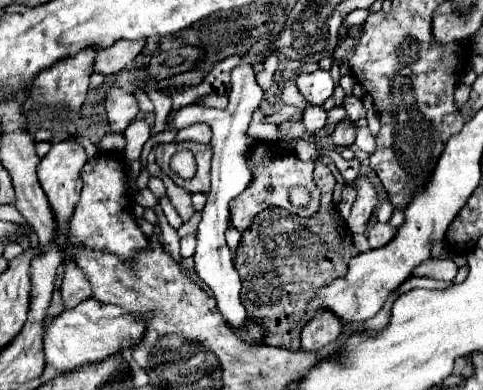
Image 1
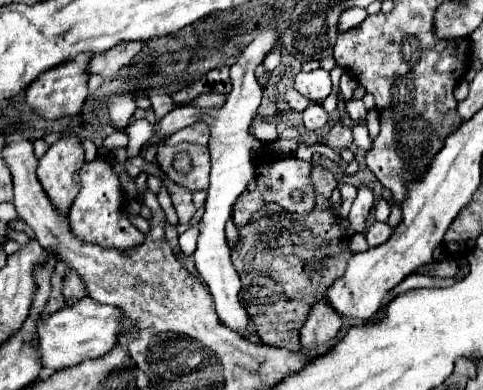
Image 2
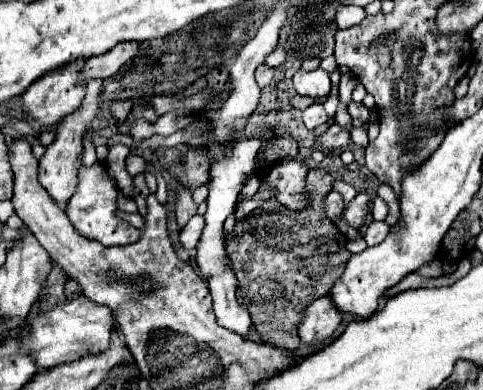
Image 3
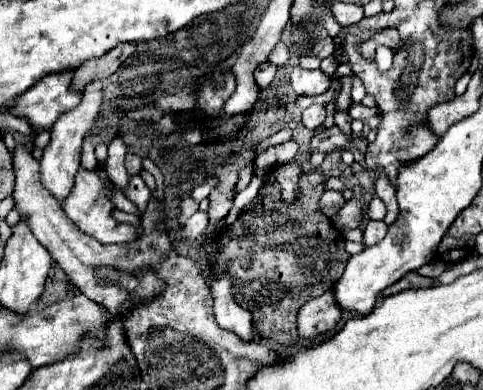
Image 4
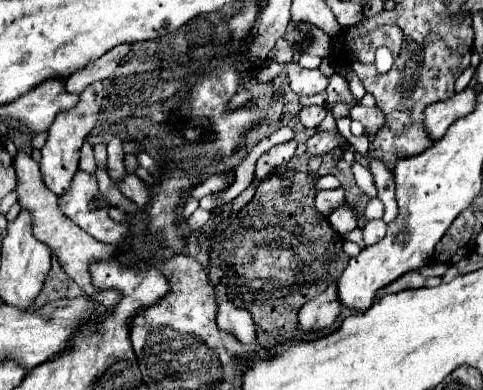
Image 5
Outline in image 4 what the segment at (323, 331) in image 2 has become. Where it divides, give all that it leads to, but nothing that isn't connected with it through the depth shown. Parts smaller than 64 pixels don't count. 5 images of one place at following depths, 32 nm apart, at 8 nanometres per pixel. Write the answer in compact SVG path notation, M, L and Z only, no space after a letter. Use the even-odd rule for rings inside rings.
M328 290L326 294L312 298L310 302L304 304L304 308L298 314L298 334L306 340L328 334L336 328L340 318L342 310L334 300L332 290Z

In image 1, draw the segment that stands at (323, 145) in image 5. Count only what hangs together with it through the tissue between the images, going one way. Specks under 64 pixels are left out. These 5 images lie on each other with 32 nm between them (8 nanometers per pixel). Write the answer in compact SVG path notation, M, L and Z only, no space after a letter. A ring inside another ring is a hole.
M342 120L342 122L336 126L336 130L334 130L334 134L332 134L330 138L332 138L340 148L352 146L354 140L356 140L356 126L354 126L354 122L352 122L352 120Z

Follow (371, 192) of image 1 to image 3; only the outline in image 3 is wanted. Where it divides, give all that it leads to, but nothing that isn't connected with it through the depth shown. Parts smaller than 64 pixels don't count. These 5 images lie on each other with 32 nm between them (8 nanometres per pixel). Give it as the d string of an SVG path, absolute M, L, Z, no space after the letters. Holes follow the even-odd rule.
M366 190L358 192L358 196L350 202L348 210L344 212L344 220L346 220L350 226L354 226L356 230L360 230L360 228L364 226L364 220L366 220L370 202L372 202L372 198L370 198L370 194L368 194Z

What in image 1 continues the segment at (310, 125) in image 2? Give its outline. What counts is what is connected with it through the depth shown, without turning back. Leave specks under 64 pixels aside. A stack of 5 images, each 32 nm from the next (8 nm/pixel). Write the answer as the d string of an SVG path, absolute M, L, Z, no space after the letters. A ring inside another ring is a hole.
M306 106L302 122L310 134L316 134L326 124L326 110L318 108L318 106Z

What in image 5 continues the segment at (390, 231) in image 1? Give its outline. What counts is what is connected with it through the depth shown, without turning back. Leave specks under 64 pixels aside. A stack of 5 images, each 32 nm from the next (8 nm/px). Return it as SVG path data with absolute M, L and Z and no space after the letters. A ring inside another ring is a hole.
M368 220L366 226L362 228L362 232L364 232L364 244L366 244L366 246L372 246L372 244L376 244L378 240L384 238L384 234L386 234L386 224L384 224L384 220Z

